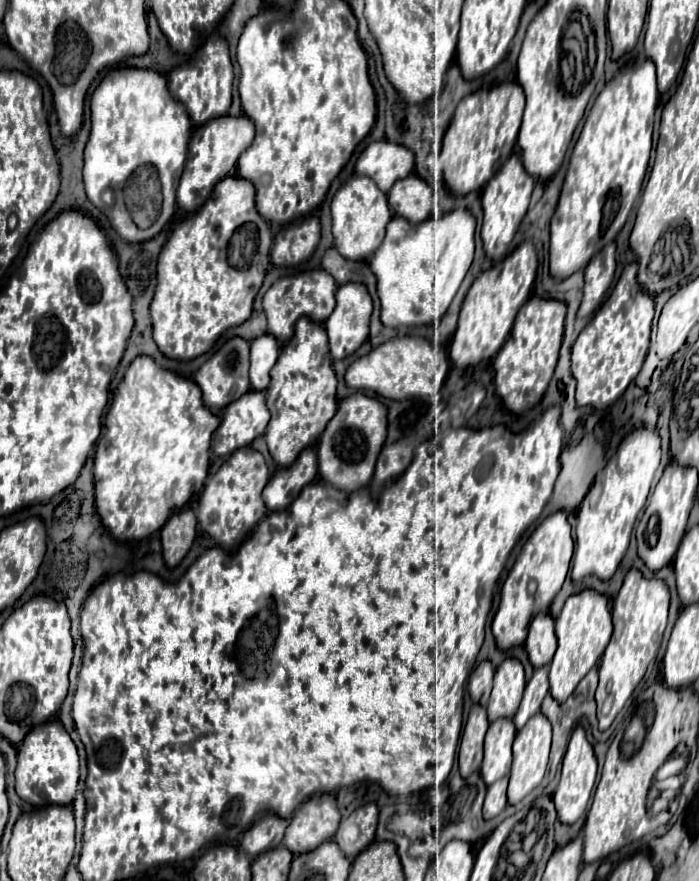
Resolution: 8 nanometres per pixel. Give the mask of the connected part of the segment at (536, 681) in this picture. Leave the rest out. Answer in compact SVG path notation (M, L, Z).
M541 667L541 669L537 669L537 671L533 673L531 681L527 683L523 701L521 701L521 705L519 705L519 711L517 711L517 715L513 717L517 731L523 729L523 725L525 725L533 715L539 713L541 701L543 701L545 695L549 693L549 679L547 679L547 675L549 675L549 667Z

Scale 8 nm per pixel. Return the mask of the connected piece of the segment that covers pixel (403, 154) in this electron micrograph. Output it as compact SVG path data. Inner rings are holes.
M387 139L367 145L355 165L355 173L371 177L379 189L383 189L383 193L387 193L395 181L409 177L413 169L415 155L407 147L395 145Z

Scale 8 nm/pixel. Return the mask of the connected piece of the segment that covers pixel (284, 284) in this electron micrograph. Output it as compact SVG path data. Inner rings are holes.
M323 269L305 271L295 277L279 279L263 297L263 309L267 315L267 329L279 343L287 343L293 337L293 329L299 317L307 317L313 323L323 323L335 309L335 291L337 285L329 273Z

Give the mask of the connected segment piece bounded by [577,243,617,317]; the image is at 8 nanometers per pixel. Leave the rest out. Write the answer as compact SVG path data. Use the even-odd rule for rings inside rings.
M609 243L601 253L597 253L585 269L585 287L583 287L583 301L577 311L579 317L587 317L597 311L603 303L607 289L613 283L615 275L615 243Z

